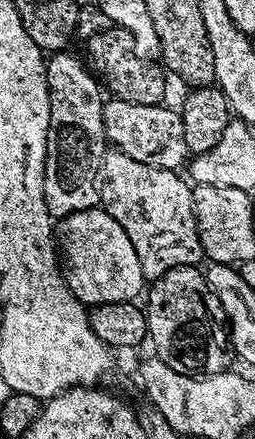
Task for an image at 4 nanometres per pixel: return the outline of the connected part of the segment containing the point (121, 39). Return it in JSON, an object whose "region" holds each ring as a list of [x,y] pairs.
{"region":[[[111,24],[99,34],[91,36],[85,46],[87,52],[90,53],[89,61],[92,66],[92,61],[94,61],[93,69],[97,77],[101,79],[105,89],[113,97],[132,104],[148,104],[149,106],[160,106],[167,101],[167,75],[163,67],[157,61],[139,54],[132,32],[128,32],[123,26]]]}

